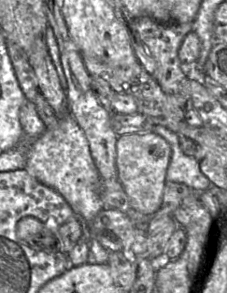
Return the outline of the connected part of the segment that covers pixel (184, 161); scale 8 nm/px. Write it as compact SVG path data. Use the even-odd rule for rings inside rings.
M160 124L154 125L152 132L163 137L171 146L166 182L182 183L196 191L211 189L210 180L200 170L197 160L184 153L176 133Z

